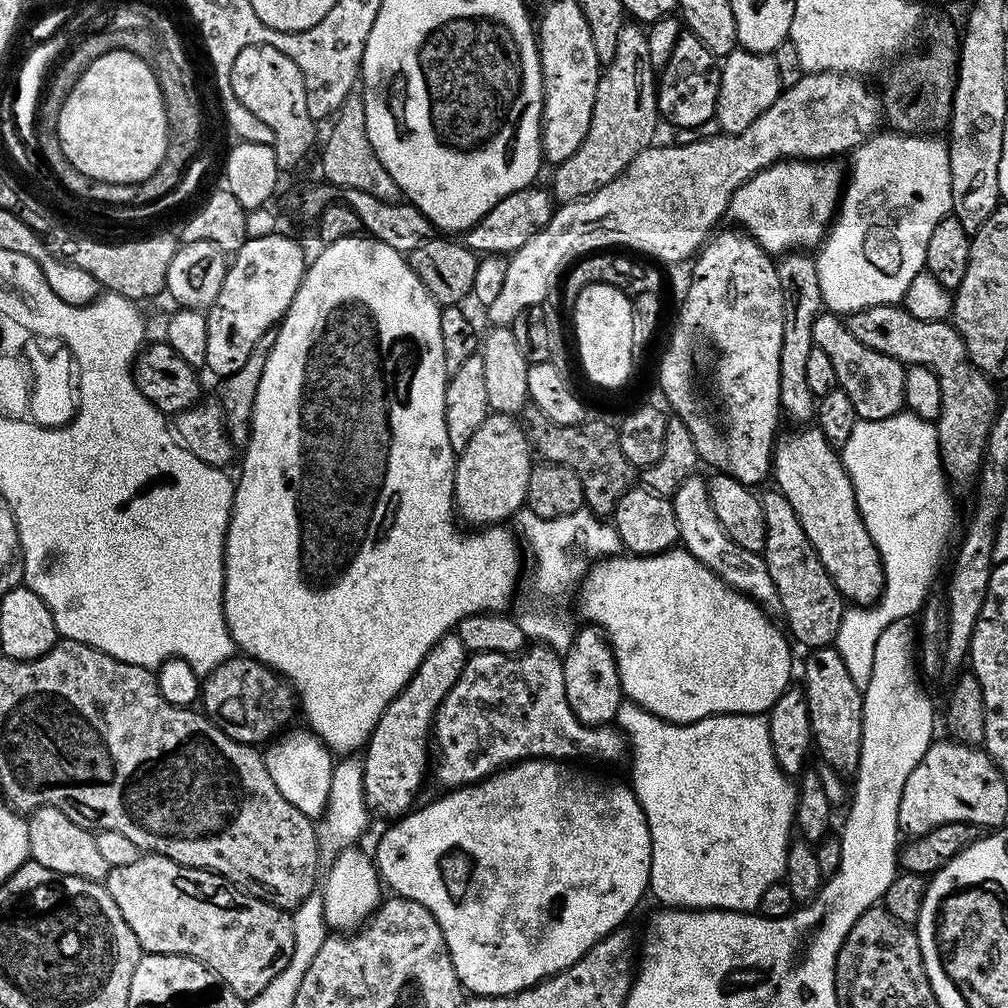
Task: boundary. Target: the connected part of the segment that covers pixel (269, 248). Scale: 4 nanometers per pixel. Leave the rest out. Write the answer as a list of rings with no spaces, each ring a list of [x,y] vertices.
[[[283,234],[247,239],[234,253],[228,265],[226,278],[222,282],[222,290],[218,290],[218,298],[214,298],[214,302],[206,310],[208,329],[204,364],[216,375],[216,378],[229,376],[234,374],[234,370],[240,369],[254,350],[258,338],[262,338],[262,334],[273,331],[274,326],[279,325],[285,312],[294,302],[294,294],[298,294],[298,286],[304,280],[305,271],[306,256],[304,260],[303,246]]]

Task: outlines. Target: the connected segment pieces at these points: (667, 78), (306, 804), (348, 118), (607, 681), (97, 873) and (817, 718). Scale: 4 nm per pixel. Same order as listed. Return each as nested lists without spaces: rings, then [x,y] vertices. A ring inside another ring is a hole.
[[[681,31],[678,42],[674,42],[668,63],[663,65],[658,76],[656,101],[661,117],[669,116],[680,128],[700,128],[715,117],[719,89],[718,57],[706,50],[694,33]]]
[[[304,726],[295,728],[287,729],[273,739],[265,747],[262,755],[266,762],[266,770],[269,771],[274,786],[281,791],[282,798],[301,810],[302,814],[306,814],[308,819],[318,820],[323,817],[328,805],[334,756],[311,729]]]
[[[363,95],[347,96],[331,117],[330,123],[332,129],[324,140],[324,153],[320,156],[323,179],[340,190],[366,190],[366,194],[374,194],[374,198],[382,198],[382,202],[401,203],[402,193],[398,182],[390,178],[386,166],[382,166],[378,154],[374,154],[374,146],[370,146],[370,138],[366,134],[366,106]]]
[[[584,626],[573,638],[568,653],[563,653],[562,659],[566,702],[570,702],[570,710],[574,710],[576,717],[590,728],[611,725],[618,714],[618,706],[626,697],[618,678],[612,645],[608,643],[604,633],[595,626]]]
[[[54,806],[36,808],[27,817],[30,846],[28,854],[31,860],[46,866],[46,870],[54,870],[58,874],[70,874],[87,880],[108,879],[108,863],[98,851],[98,842],[89,829],[78,826],[78,822],[70,822],[62,810],[54,810]]]
[[[835,646],[813,648],[807,655],[804,660],[802,698],[810,714],[815,751],[818,756],[820,752],[827,767],[840,773],[841,777],[851,777],[856,771],[862,750],[863,691],[854,678],[850,678],[850,670],[846,670],[846,662],[842,662],[842,654],[838,654]]]

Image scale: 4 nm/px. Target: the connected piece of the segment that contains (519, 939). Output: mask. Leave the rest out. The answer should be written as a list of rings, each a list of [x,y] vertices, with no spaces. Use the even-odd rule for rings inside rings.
[[[522,760],[518,764],[509,764],[476,784],[445,791],[440,794],[444,796],[430,801],[425,808],[417,807],[389,823],[392,825],[381,834],[380,841],[376,844],[374,861],[381,881],[387,887],[389,884],[395,895],[418,902],[430,910],[442,930],[442,938],[454,962],[456,976],[460,979],[460,987],[467,991],[469,988],[472,996],[509,996],[524,988],[533,988],[540,980],[564,971],[578,962],[578,958],[589,952],[603,936],[608,936],[621,927],[625,923],[624,919],[635,910],[636,903],[643,898],[644,892],[646,896],[649,891],[652,857],[650,830],[646,814],[631,787],[627,783],[599,784],[596,780],[587,780],[582,773],[568,767],[572,766],[558,760]]]

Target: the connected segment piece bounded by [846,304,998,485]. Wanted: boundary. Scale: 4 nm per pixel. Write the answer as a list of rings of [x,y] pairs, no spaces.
[[[879,304],[851,313],[846,323],[850,334],[870,350],[878,350],[905,366],[917,364],[928,368],[938,378],[942,390],[940,419],[935,421],[940,443],[940,463],[953,485],[975,481],[984,463],[988,431],[996,420],[997,385],[970,362],[964,339],[956,325],[948,320],[926,322],[914,318],[900,304]]]

